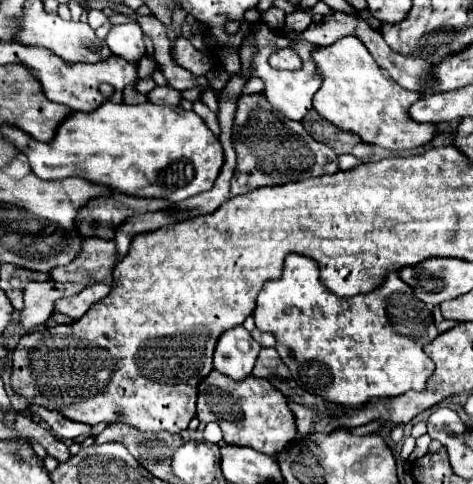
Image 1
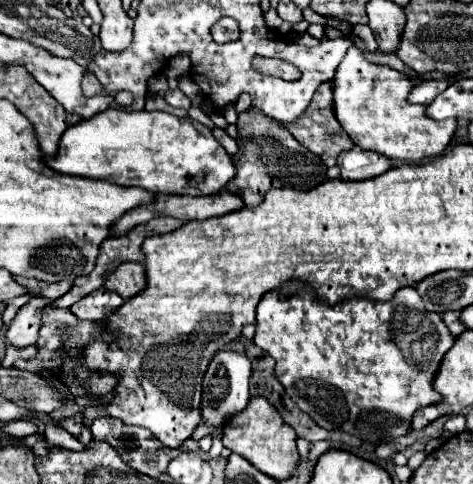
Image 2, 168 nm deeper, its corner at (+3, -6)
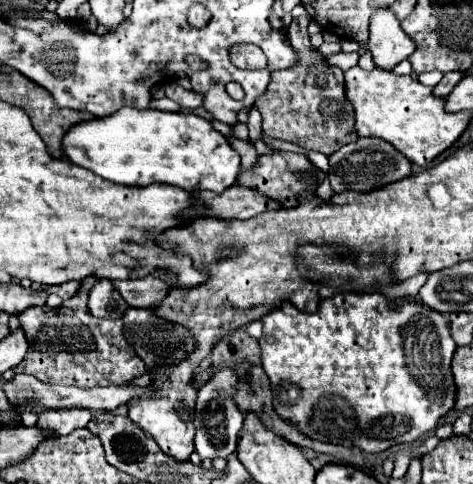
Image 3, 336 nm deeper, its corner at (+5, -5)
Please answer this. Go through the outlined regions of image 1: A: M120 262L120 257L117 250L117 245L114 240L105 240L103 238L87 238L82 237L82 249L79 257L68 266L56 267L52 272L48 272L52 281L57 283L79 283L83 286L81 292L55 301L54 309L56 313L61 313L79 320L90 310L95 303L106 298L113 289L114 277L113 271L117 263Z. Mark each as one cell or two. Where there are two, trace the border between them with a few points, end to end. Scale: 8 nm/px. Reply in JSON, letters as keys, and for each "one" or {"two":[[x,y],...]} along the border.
{"A":{"two":[[83,287],[94,281],[102,281],[111,288]]}}

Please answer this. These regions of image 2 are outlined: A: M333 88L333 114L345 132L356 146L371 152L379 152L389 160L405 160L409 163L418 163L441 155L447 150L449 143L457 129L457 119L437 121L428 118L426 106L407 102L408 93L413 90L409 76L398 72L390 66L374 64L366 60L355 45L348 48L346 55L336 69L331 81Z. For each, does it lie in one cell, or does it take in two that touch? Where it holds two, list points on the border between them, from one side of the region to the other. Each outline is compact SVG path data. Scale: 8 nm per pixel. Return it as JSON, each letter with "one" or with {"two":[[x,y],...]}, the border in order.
{"A":"one"}

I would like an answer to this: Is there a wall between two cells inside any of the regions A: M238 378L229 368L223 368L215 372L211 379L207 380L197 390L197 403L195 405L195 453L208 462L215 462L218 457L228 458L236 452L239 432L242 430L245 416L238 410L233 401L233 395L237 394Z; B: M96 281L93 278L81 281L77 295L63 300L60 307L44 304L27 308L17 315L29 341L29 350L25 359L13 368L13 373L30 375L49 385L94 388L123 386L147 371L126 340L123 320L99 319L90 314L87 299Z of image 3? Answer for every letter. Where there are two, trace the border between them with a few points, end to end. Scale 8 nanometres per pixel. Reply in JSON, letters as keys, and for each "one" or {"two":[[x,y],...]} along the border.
{"A":"one","B":"one"}

